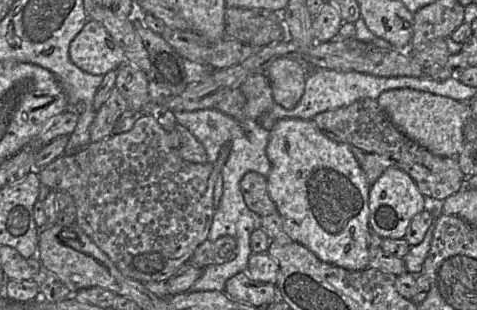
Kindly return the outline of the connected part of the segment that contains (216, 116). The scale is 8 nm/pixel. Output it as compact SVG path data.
M211 108L174 113L177 123L185 126L204 146L208 162L214 164L228 134L238 136L241 124L231 116Z

